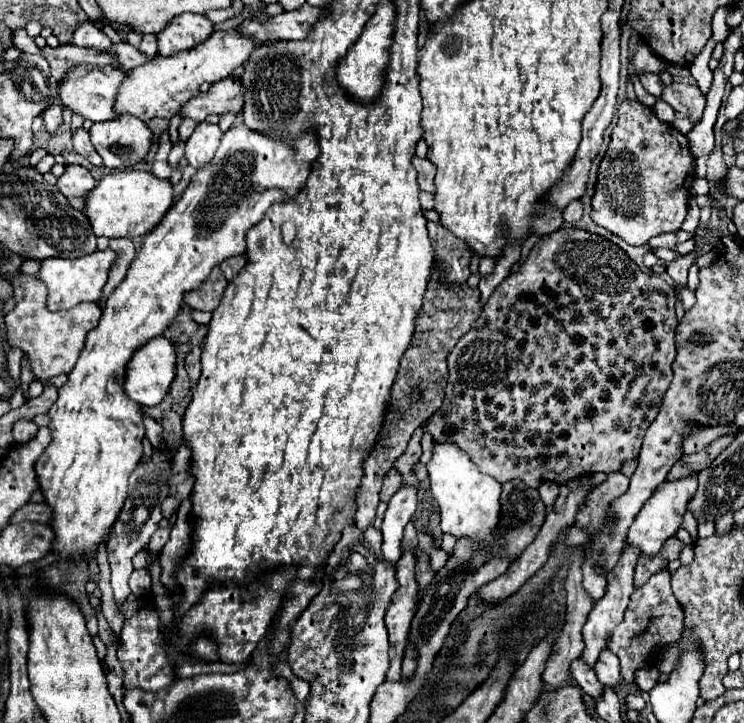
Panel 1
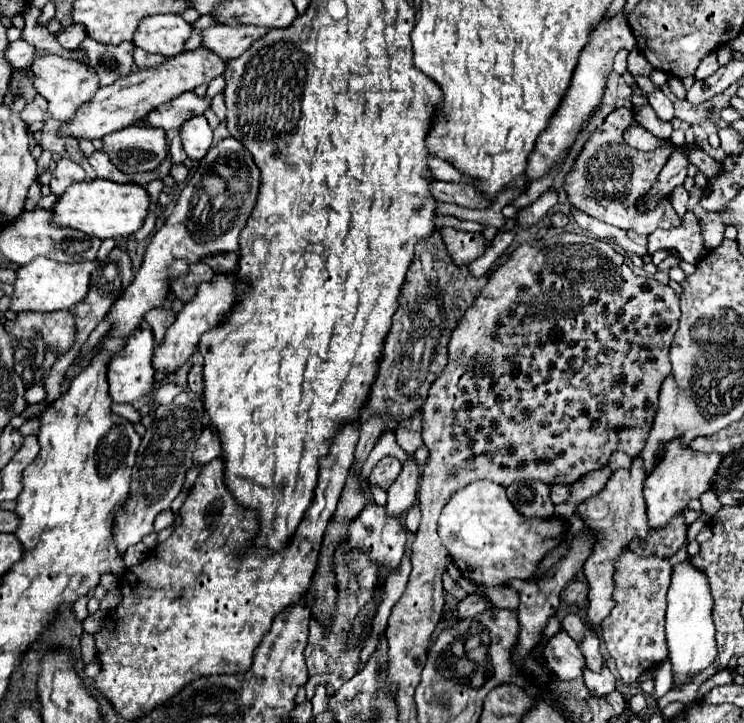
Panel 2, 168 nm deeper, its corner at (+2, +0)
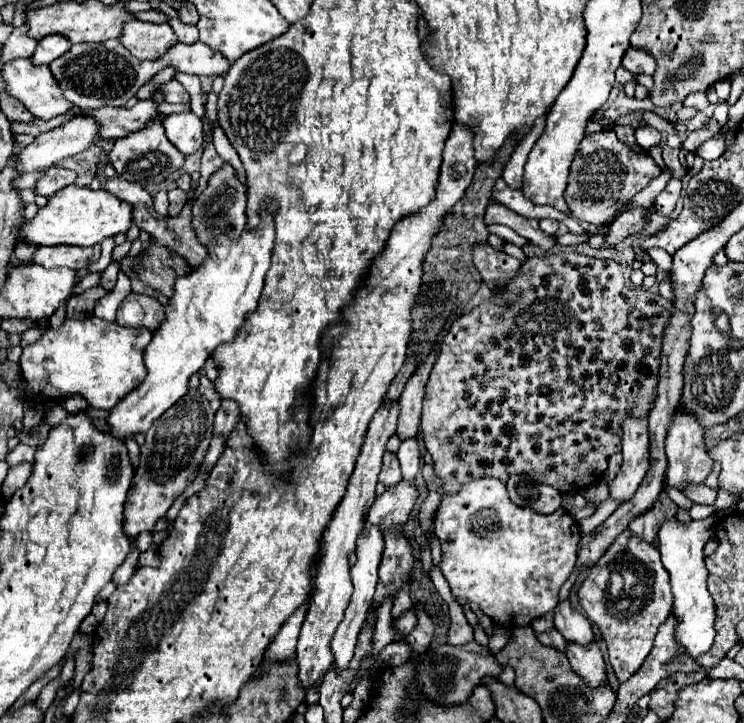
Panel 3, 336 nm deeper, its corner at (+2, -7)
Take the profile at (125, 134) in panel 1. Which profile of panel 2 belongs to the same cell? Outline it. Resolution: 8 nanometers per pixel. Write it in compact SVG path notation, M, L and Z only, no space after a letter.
M130 125L106 135L102 143L110 161L128 175L154 171L168 157L166 131L160 127Z

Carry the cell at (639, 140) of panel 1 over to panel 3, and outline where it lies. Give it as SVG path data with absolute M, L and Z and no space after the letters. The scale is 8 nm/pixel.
M604 128L600 132L584 136L584 140L580 142L570 168L564 200L576 220L588 224L610 224L614 216L658 176L660 168L652 160L652 156L630 152L616 138L616 132L612 128Z

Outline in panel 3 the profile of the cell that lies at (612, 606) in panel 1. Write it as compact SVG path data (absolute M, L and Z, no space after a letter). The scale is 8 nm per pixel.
M626 416L622 426L622 468L618 476L608 484L610 498L624 504L632 498L648 470L648 420L632 420Z

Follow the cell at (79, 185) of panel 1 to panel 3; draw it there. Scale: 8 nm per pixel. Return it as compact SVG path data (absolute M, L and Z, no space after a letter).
M52 166L52 168L46 170L44 178L36 184L36 194L50 198L58 190L62 190L62 188L74 184L74 182L76 182L76 172L74 170L66 170L66 168Z

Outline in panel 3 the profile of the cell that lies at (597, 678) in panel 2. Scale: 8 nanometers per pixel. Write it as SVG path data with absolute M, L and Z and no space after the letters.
M568 642L566 656L568 656L570 666L574 666L574 672L586 682L586 686L596 690L596 688L608 684L606 664L604 664L604 658L602 658L600 648L596 644L582 648L580 644Z

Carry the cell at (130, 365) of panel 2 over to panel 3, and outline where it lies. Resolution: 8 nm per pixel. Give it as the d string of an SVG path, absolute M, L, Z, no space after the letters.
M96 316L84 322L66 320L62 330L48 328L38 342L24 348L20 358L20 370L28 382L26 398L40 394L60 400L70 394L80 394L90 408L112 410L148 374L142 354L150 338L152 332L142 326L122 328Z

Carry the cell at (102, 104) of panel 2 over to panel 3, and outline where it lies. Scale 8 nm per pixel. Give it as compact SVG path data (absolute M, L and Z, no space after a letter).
M78 114L58 126L56 130L40 134L32 144L20 150L20 172L34 172L40 168L50 168L66 156L80 154L88 150L98 140L100 124L94 118Z

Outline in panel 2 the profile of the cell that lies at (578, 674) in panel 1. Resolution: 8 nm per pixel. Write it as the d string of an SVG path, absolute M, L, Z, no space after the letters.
M558 631L554 637L548 639L544 657L558 679L570 681L582 677L582 669L586 665L584 655L578 649L578 643L566 631Z

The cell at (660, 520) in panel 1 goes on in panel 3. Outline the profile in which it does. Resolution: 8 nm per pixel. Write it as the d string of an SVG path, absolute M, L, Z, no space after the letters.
M676 410L674 420L670 424L668 430L668 438L666 438L666 456L668 456L668 470L664 476L664 486L662 492L676 488L680 492L684 492L688 486L698 486L704 484L704 480L708 478L708 474L712 472L712 458L706 452L704 446L704 430L700 428L700 424L696 422L696 418L692 414L682 414Z

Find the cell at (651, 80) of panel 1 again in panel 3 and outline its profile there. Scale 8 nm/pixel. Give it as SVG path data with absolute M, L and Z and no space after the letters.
M628 48L628 52L624 54L624 60L622 60L622 66L626 70L630 70L632 74L654 74L656 70L656 62L654 58L650 58L648 52L640 50L640 48Z

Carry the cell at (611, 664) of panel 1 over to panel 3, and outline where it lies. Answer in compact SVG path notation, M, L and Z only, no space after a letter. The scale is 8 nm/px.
M568 600L556 608L554 624L556 624L556 630L560 630L560 634L570 642L576 642L580 646L590 646L594 642L590 620L582 612L574 610Z

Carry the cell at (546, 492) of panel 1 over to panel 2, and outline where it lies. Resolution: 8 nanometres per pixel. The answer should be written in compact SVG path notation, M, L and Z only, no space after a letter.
M552 485L552 501L558 503L566 503L570 497L570 487L566 485Z

